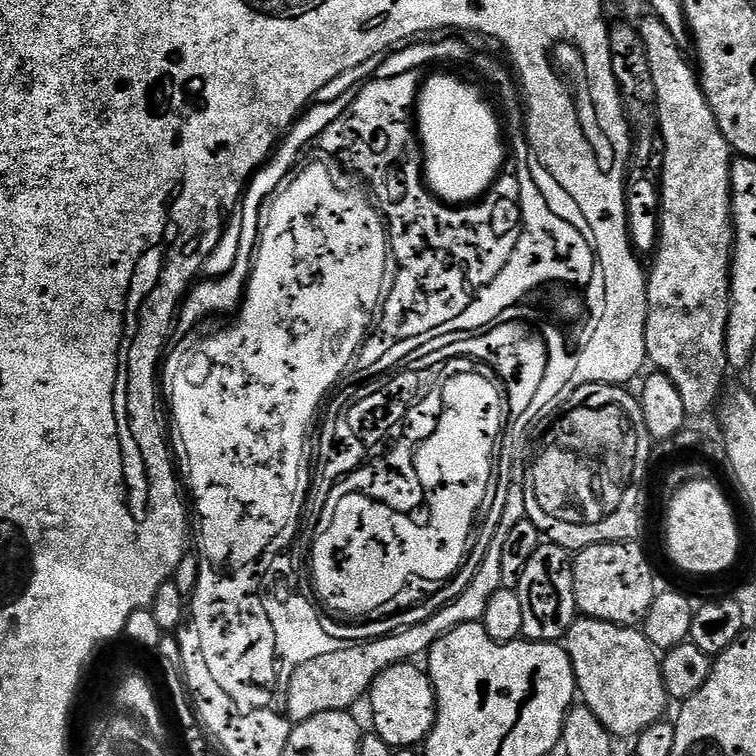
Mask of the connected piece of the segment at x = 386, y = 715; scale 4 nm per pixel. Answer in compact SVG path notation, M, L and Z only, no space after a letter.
M401 662L390 665L372 684L366 700L372 703L371 727L393 750L423 745L436 721L436 695L432 680L423 667Z

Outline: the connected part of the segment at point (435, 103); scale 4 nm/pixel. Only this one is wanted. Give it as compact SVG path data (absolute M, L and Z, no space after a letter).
M432 80L420 90L414 113L415 131L418 133L419 147L422 149L423 166L430 181L434 195L444 204L459 206L469 201L476 193L485 189L490 179L497 173L498 141L496 125L484 104L480 104L480 96L472 92L472 88L464 88L464 84L456 84L456 80Z

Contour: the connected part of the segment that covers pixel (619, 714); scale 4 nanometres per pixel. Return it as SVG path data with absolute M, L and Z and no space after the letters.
M577 618L568 631L566 647L570 662L574 666L579 699L587 708L594 710L594 714L598 714L598 722L606 726L612 737L635 738L640 732L665 719L667 712L664 711L667 710L668 704L670 705L670 697L662 678L661 657L639 627L611 624L605 620Z

